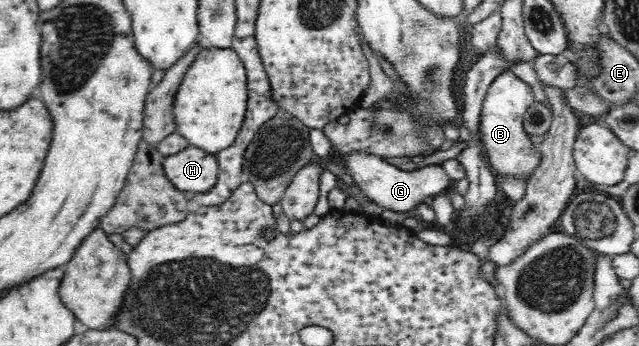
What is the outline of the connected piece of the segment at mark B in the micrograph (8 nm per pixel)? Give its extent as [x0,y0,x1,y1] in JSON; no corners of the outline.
[478,71,543,185]

